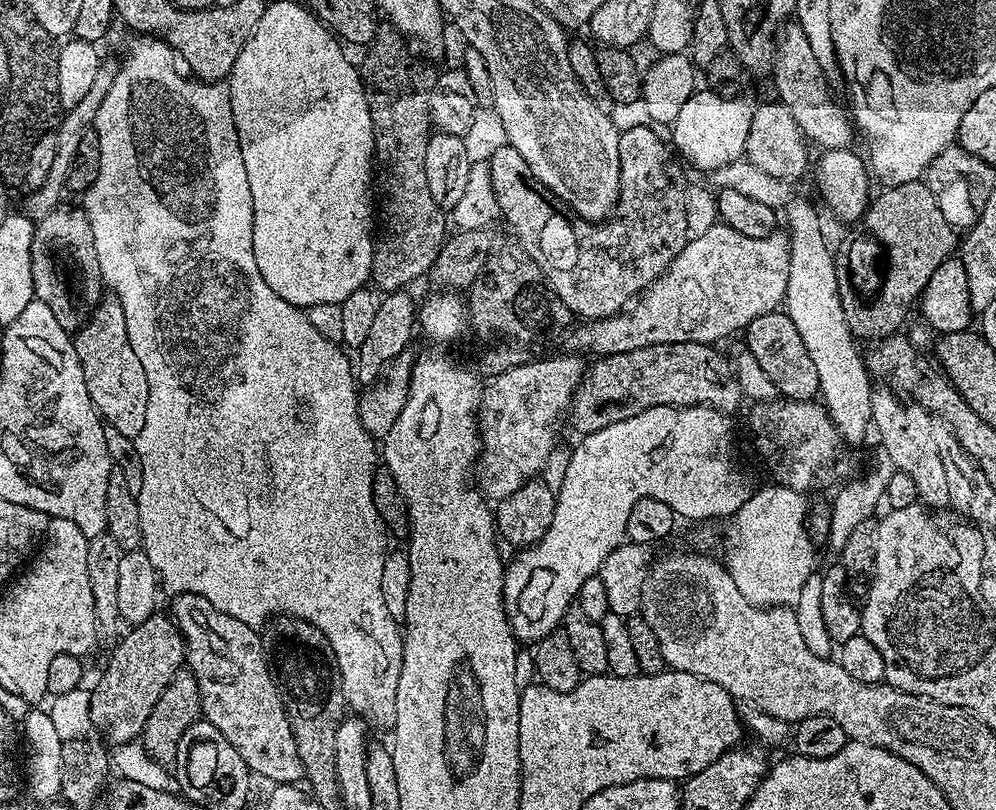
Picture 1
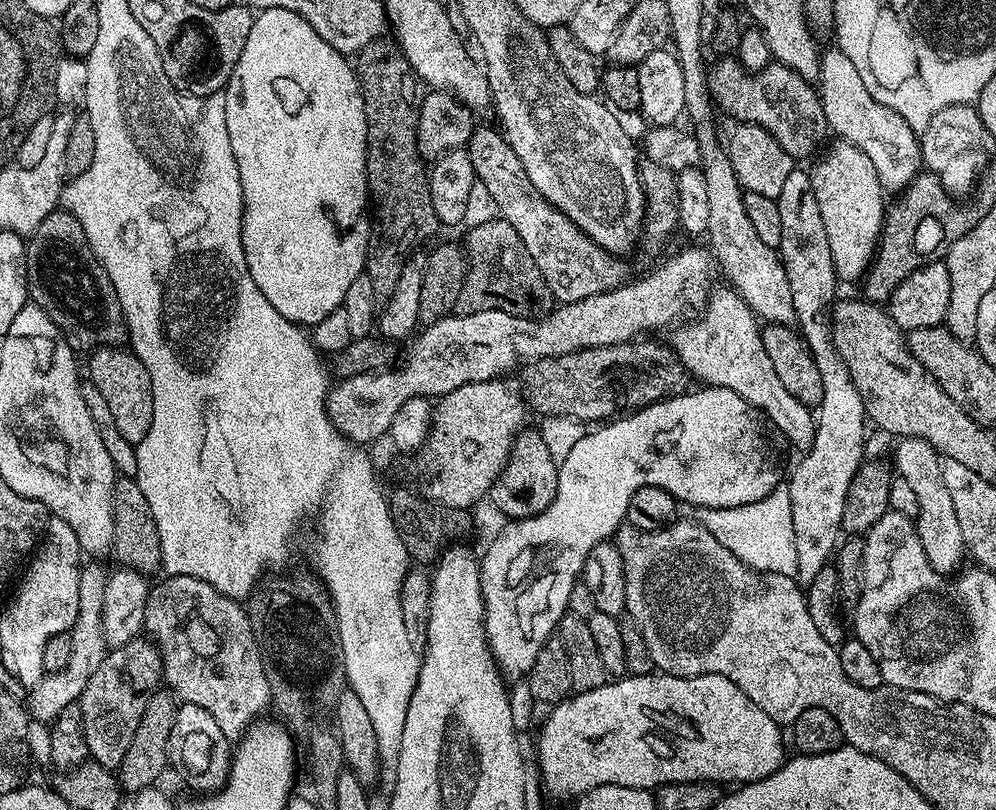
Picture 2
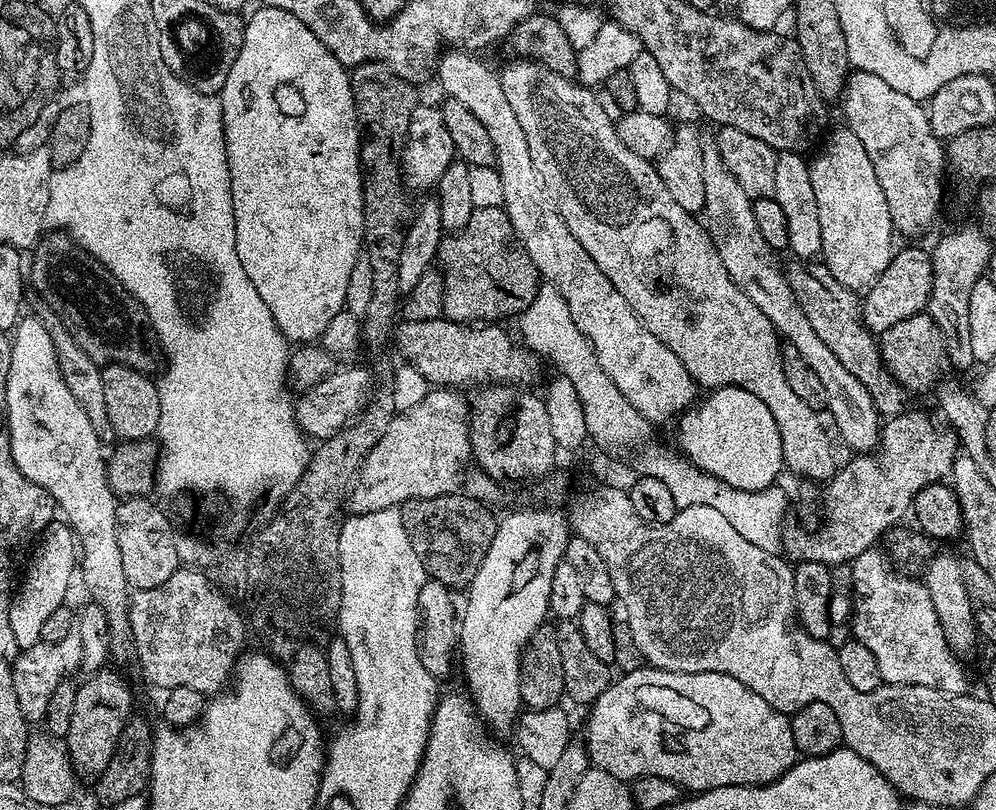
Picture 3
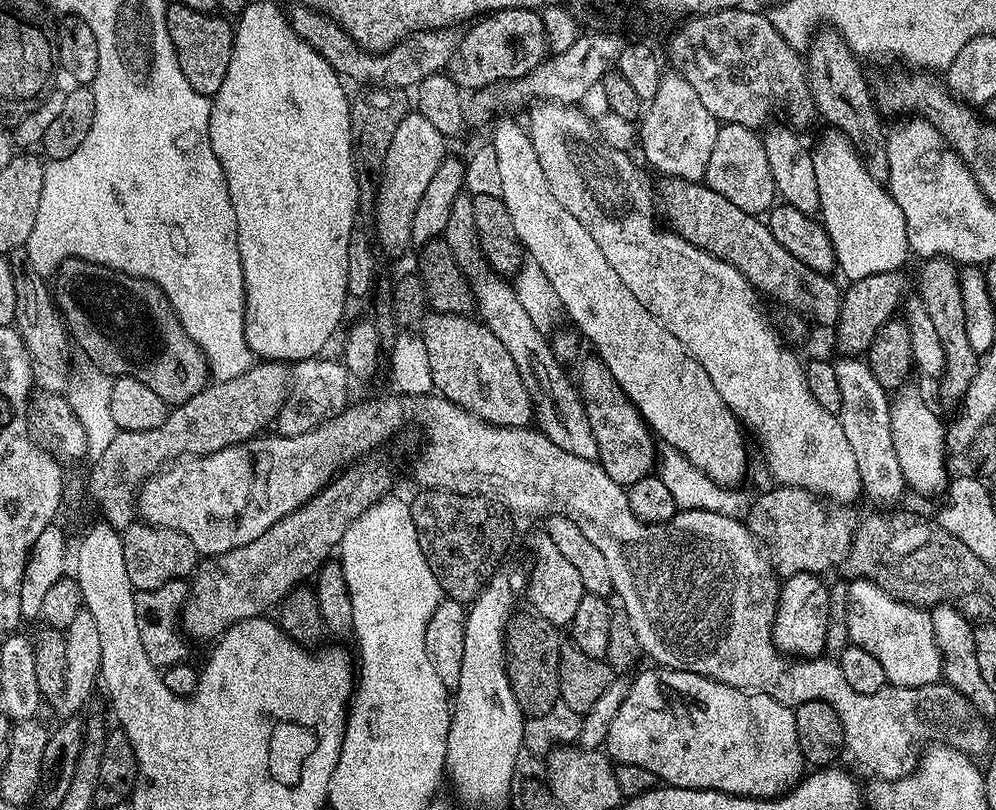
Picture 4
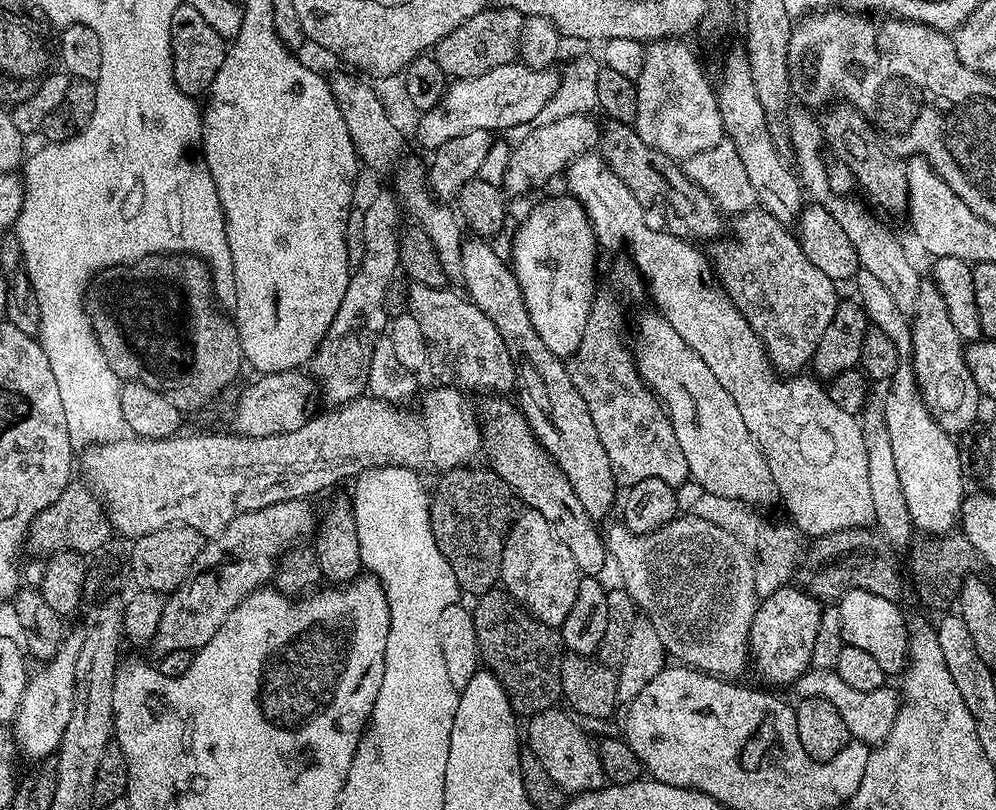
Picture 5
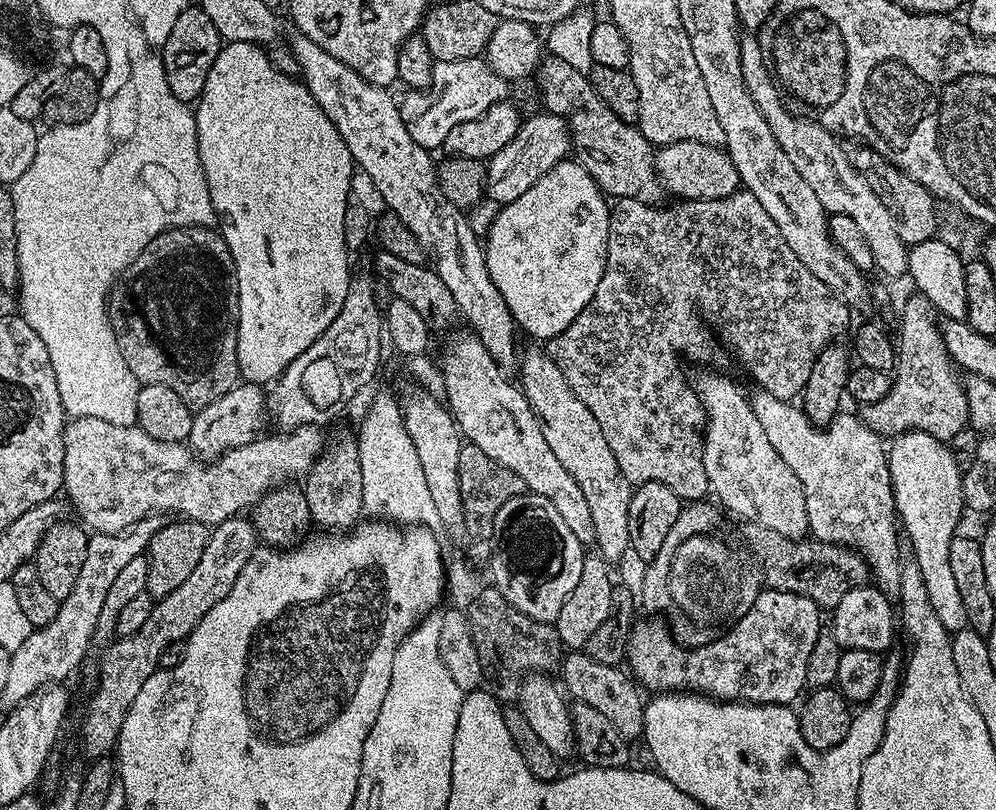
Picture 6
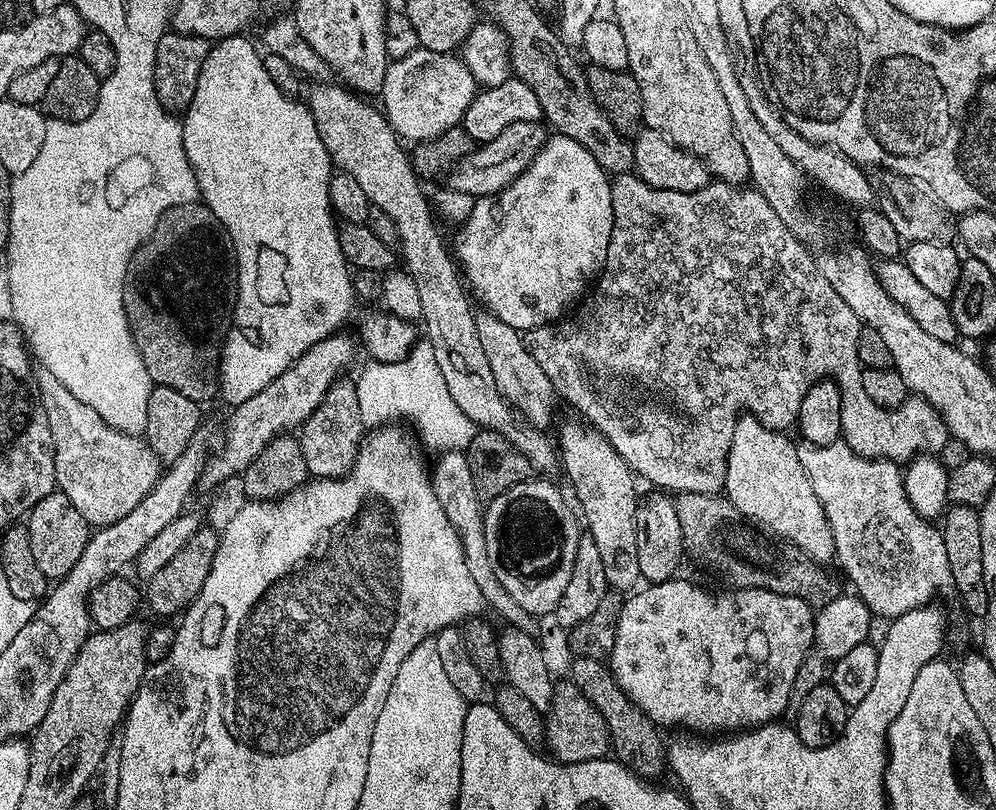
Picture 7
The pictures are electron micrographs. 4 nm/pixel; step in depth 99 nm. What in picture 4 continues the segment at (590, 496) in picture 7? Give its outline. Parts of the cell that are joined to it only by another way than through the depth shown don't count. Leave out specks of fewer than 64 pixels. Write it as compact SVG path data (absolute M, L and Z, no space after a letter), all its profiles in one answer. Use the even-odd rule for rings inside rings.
M461 194L454 198L454 204L450 206L450 218L446 221L446 230L442 239L446 242L446 246L450 246L450 254L455 258L456 265L463 270L464 279L472 288L475 311L477 313L480 311L479 319L494 334L494 338L498 338L498 342L502 342L502 346L506 346L506 350L510 350L510 358L514 358L514 366L518 366L518 374L522 374L522 382L526 386L528 397L532 400L535 427L543 432L546 438L550 438L550 442L554 442L554 446L562 446L562 450L570 450L570 454L574 454L578 458L597 459L598 442L594 442L594 430L590 430L590 418L586 414L584 401L580 399L580 393L573 377L571 380L564 373L567 372L565 365L561 364L552 352L549 337L540 332L538 326L534 326L530 314L526 314L522 302L518 302L515 287L509 281L507 284L504 281L507 279L501 273L493 272L488 267L484 252L480 249L480 229L474 218L474 202L471 195Z

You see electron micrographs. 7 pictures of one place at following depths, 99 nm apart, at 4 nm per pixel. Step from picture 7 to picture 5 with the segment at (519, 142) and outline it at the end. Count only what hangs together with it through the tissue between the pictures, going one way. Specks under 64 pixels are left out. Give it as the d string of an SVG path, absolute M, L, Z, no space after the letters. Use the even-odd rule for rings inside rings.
M584 113L558 118L555 122L536 124L520 140L511 147L503 189L507 195L522 194L532 186L538 186L550 181L554 176L560 175L567 169L576 157L593 151L598 145L601 125L593 119L594 116Z

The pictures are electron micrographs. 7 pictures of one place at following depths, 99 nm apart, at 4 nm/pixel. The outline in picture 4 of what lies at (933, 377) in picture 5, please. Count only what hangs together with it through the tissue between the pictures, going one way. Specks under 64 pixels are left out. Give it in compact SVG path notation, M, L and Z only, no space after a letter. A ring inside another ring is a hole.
M929 256L923 264L918 297L928 309L929 320L934 322L941 346L945 350L945 370L942 375L944 392L950 399L959 401L974 378L978 361L977 352L966 338L966 312L962 306L960 268L955 260L949 260L946 256Z

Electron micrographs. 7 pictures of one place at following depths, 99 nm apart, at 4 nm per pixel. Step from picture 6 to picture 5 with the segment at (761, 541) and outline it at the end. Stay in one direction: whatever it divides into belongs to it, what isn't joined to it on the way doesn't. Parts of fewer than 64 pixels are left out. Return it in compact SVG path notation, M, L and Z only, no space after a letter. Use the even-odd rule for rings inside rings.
M871 527L843 528L832 532L828 536L815 537L807 545L803 553L803 559L798 567L798 584L804 591L821 602L836 602L841 596L845 596L850 590L861 588L867 592L878 594L887 600L896 600L900 592L900 564L896 561L897 553L891 544L880 535L879 531Z

